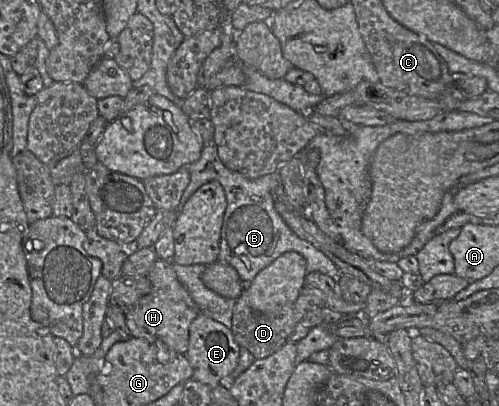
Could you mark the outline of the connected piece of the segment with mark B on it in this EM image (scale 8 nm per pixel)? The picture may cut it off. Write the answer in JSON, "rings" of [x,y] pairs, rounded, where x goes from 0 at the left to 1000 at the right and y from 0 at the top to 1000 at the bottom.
{"rings":[[[429,355],[411,357],[393,399],[363,411],[377,414],[381,448],[351,517],[355,530],[381,483],[411,451],[435,443],[447,461],[455,505],[441,569],[435,643],[465,655],[489,700],[499,700],[525,663],[577,618],[591,618],[609,631],[617,670],[635,667],[671,687],[685,677],[677,658],[645,618],[619,594],[597,584],[553,520],[547,470],[561,451],[555,426],[499,441],[455,414],[441,394]]]}

